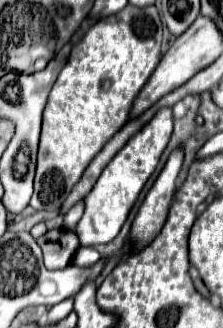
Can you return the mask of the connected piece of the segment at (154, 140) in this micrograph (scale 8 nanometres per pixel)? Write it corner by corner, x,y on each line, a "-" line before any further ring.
163,107
109,161
109,165
103,169
101,177
97,179
95,187
91,189
91,193
85,197
85,213
83,213
83,217
79,219
79,223
75,227
75,235
77,235
81,245
109,243
117,237
117,233
121,231
133,203
137,201
137,197
139,197
139,193
145,185
145,181
155,171
155,167
159,163
159,157
161,157
163,149
169,143
171,131
173,131
171,107

